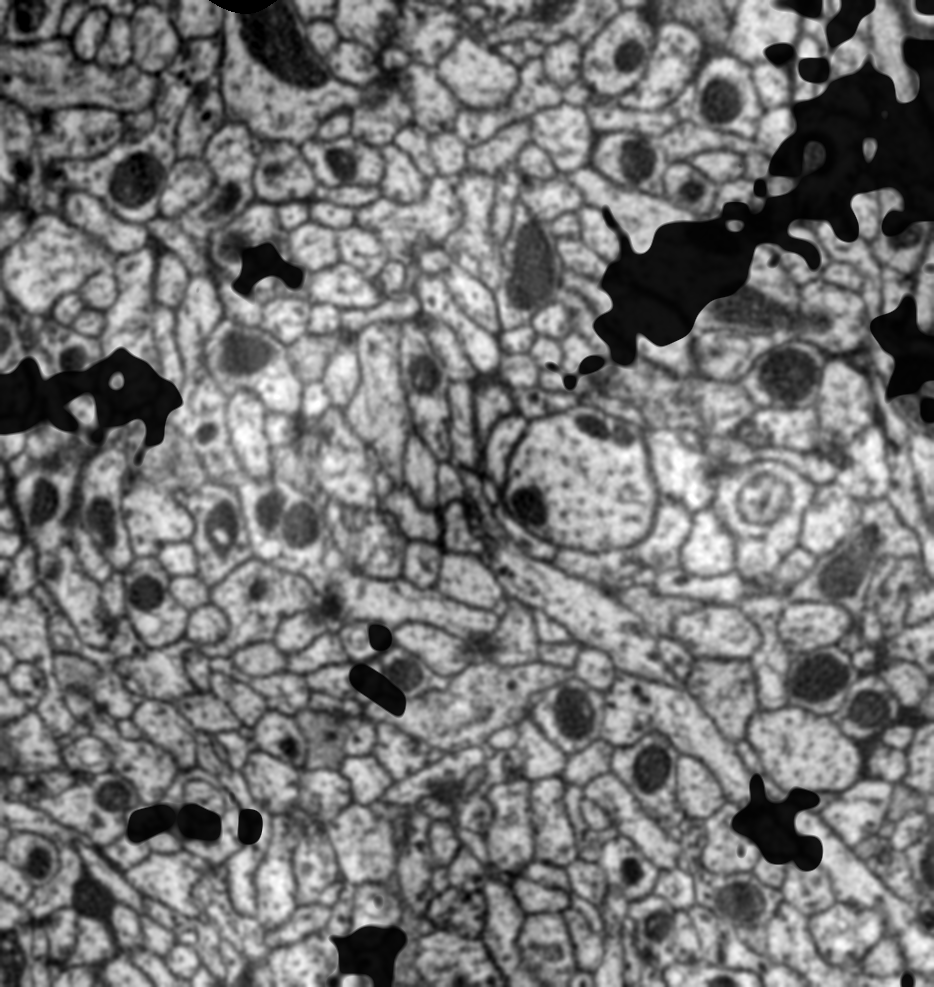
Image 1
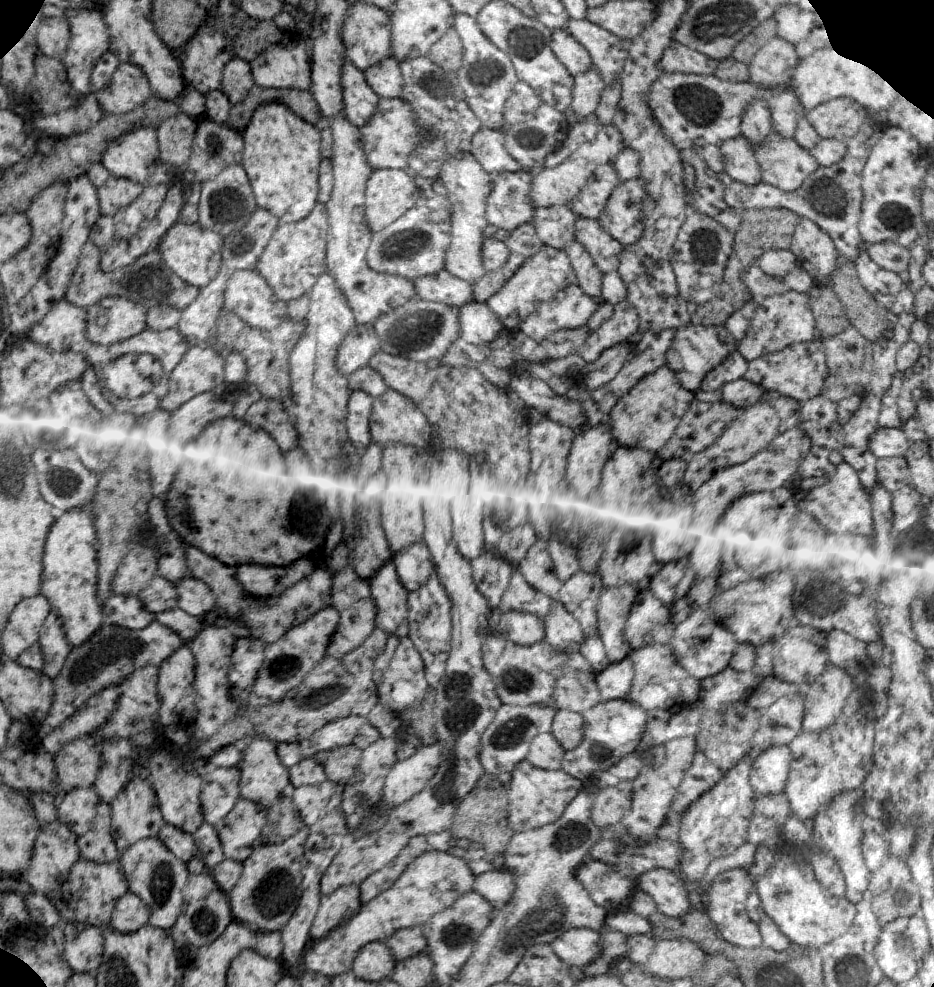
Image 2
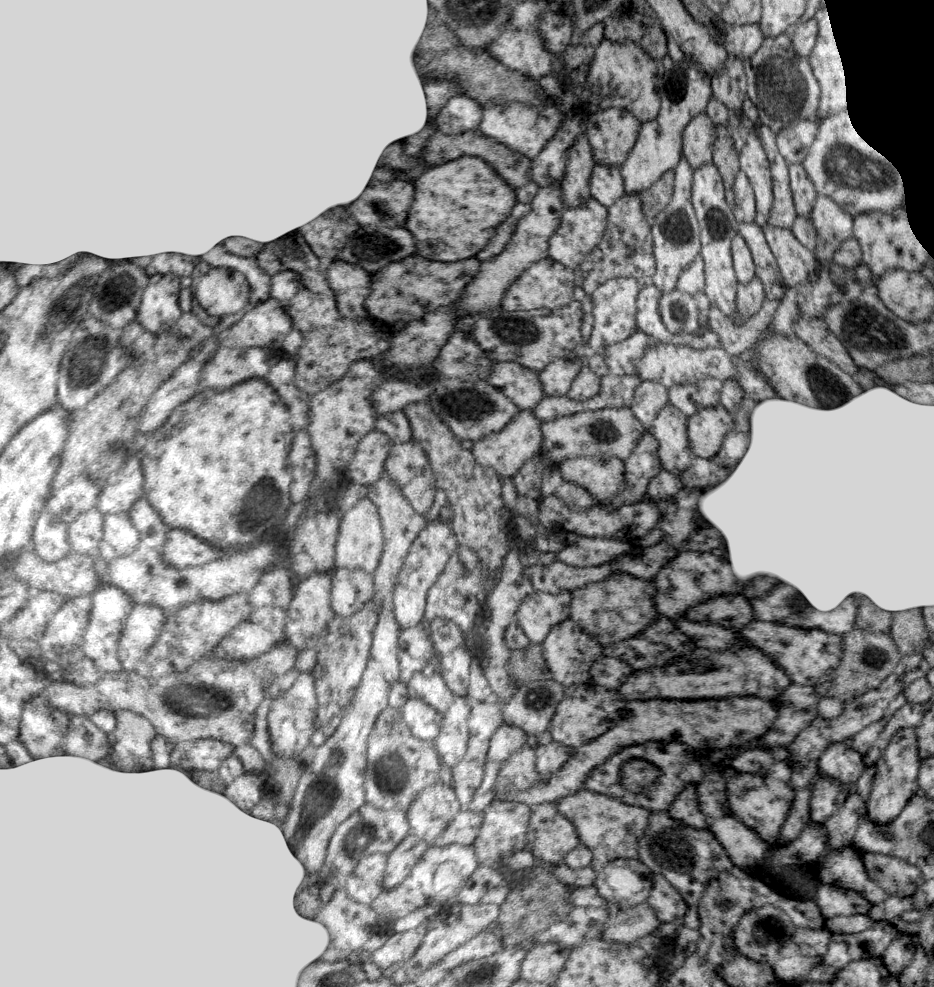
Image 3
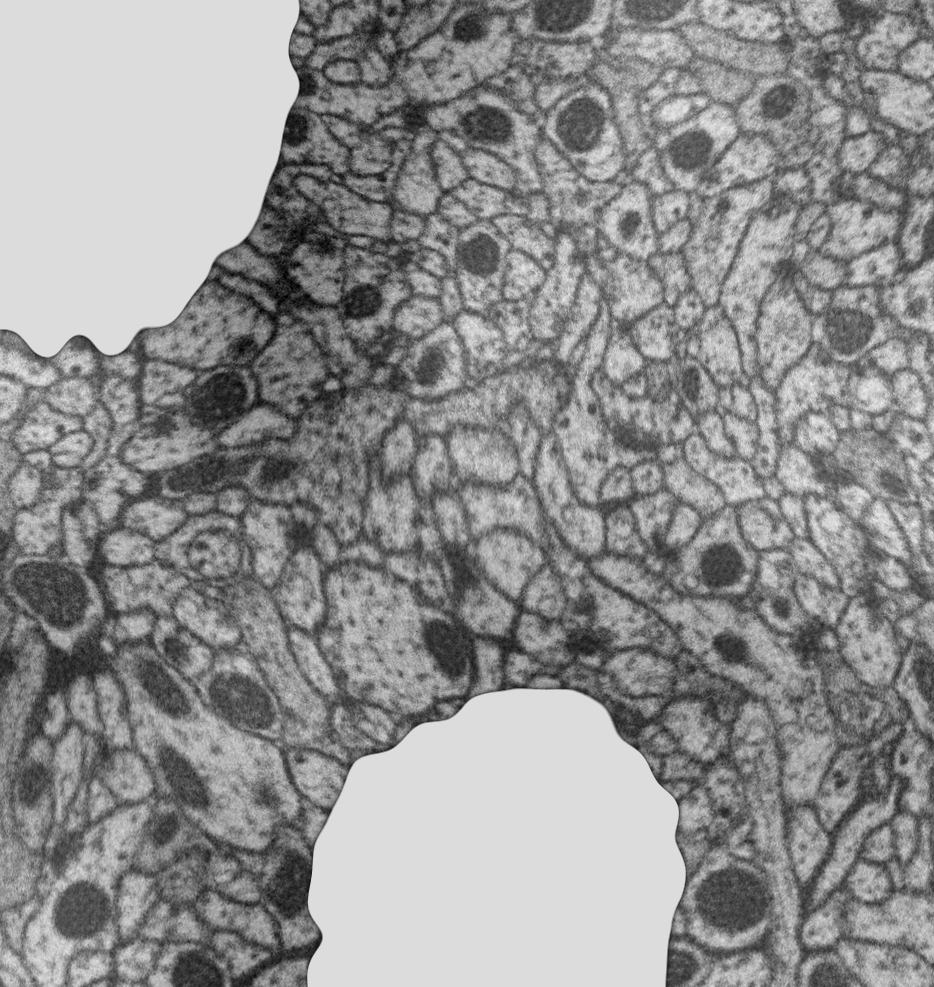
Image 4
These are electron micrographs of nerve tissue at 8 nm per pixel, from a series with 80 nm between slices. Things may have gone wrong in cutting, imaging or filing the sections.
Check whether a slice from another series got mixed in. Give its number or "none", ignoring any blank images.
none

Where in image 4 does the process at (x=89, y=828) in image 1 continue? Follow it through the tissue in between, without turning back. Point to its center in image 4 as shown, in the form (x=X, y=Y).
(x=850, y=326)

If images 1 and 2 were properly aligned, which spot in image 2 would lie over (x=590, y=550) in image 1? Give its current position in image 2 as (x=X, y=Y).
(x=264, y=435)

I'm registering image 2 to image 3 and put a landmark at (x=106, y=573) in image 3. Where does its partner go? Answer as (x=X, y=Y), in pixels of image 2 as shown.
(x=196, y=628)

